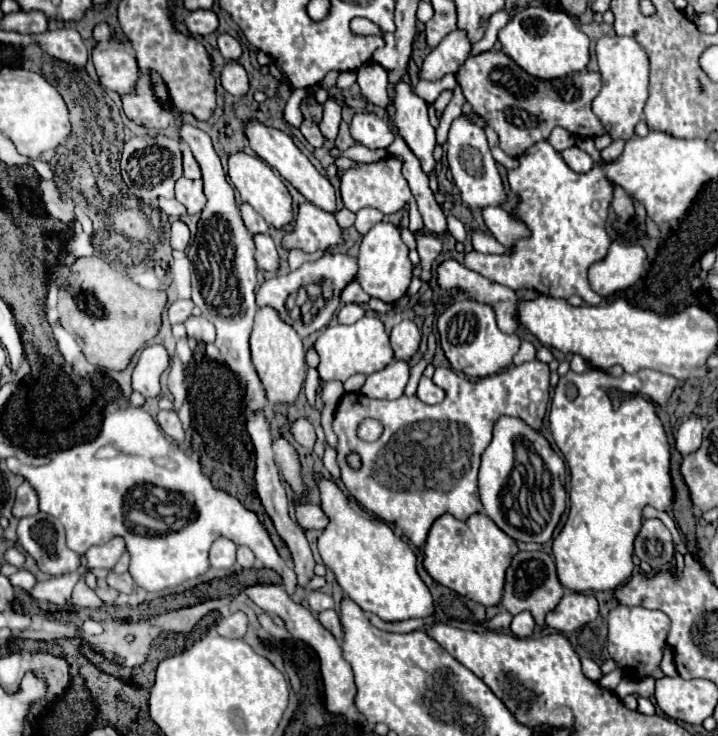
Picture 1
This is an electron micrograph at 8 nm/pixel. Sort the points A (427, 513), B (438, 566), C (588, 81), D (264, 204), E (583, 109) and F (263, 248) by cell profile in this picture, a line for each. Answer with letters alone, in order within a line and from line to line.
A
B
C E
D
F

